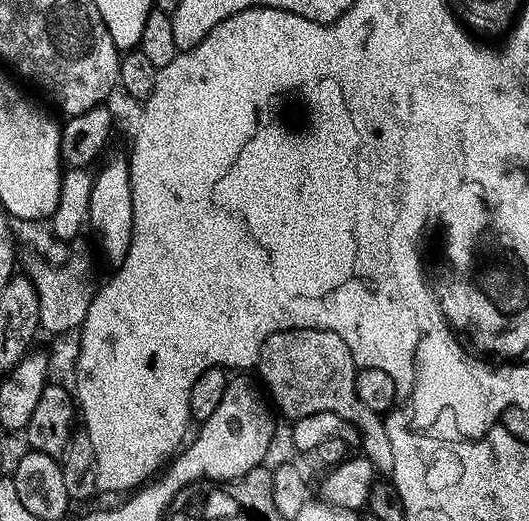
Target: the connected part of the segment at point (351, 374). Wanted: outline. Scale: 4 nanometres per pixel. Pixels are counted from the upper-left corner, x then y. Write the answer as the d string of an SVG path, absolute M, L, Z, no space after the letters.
M293 328L272 334L260 350L256 372L262 375L272 404L274 399L273 407L290 416L291 421L308 414L336 414L358 431L361 455L367 456L379 473L393 473L392 441L388 439L385 419L360 402L360 392L356 390L359 369L348 350L348 342L340 334L315 328Z

